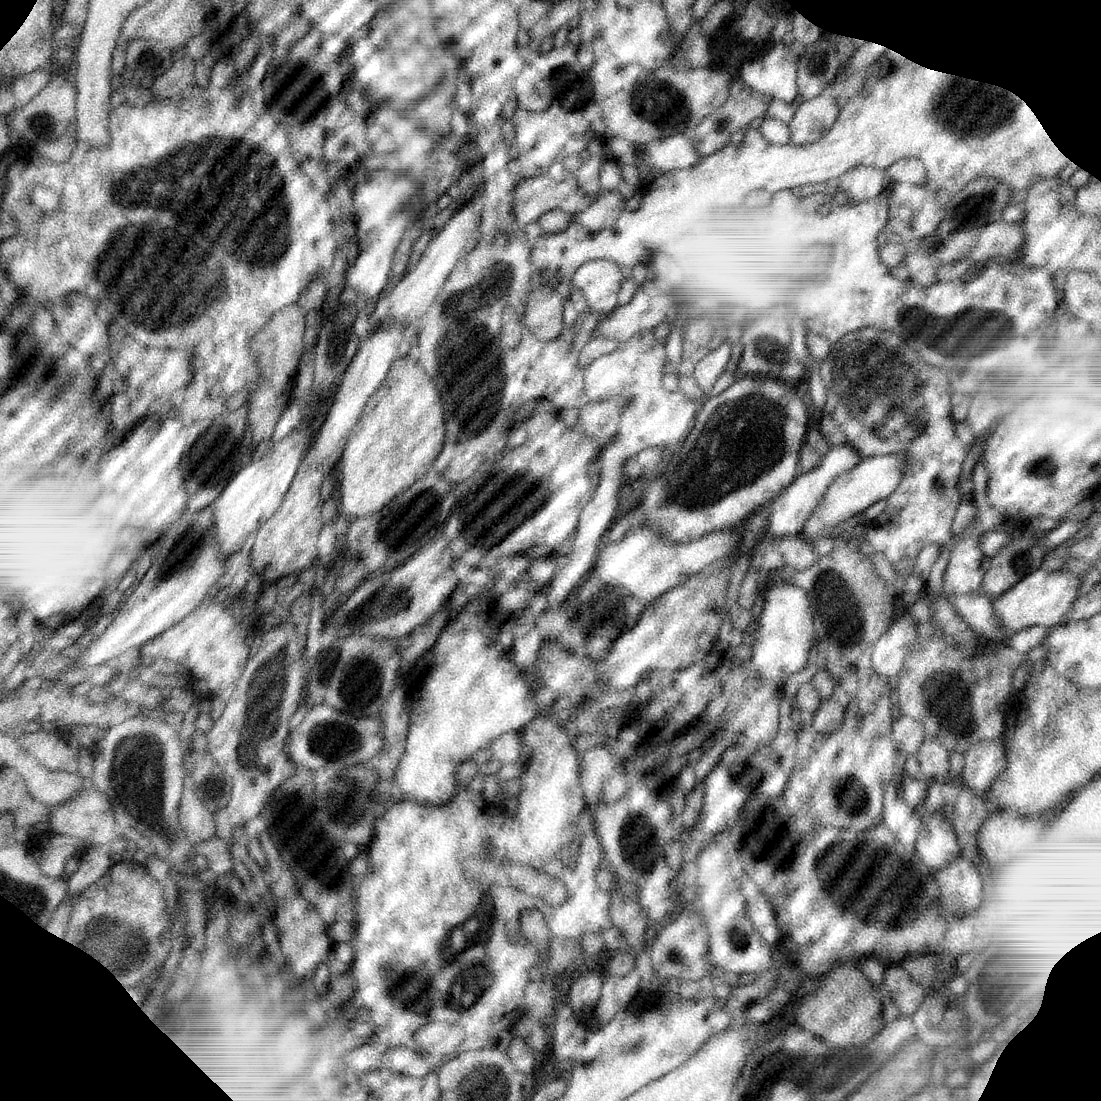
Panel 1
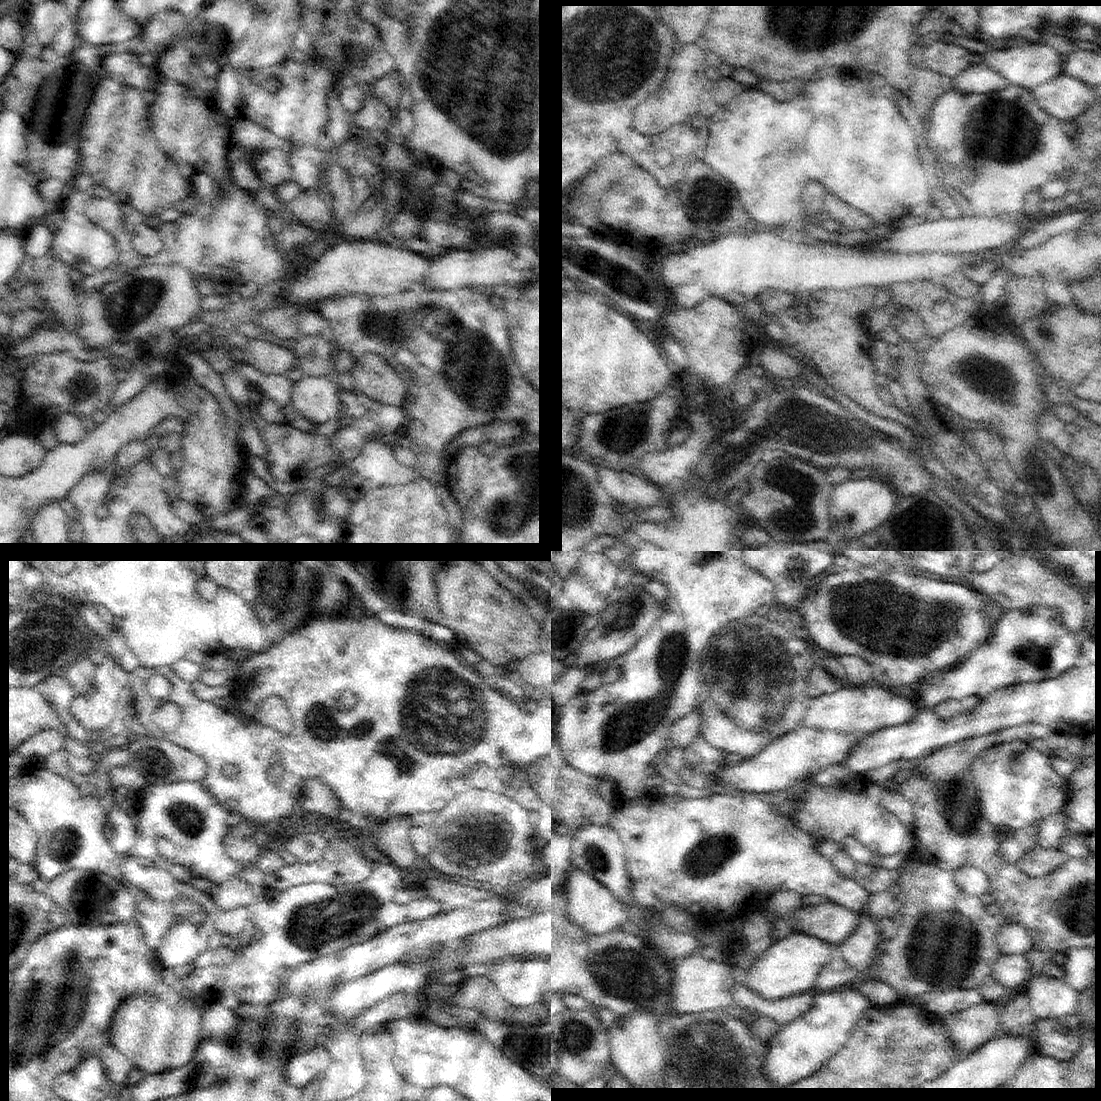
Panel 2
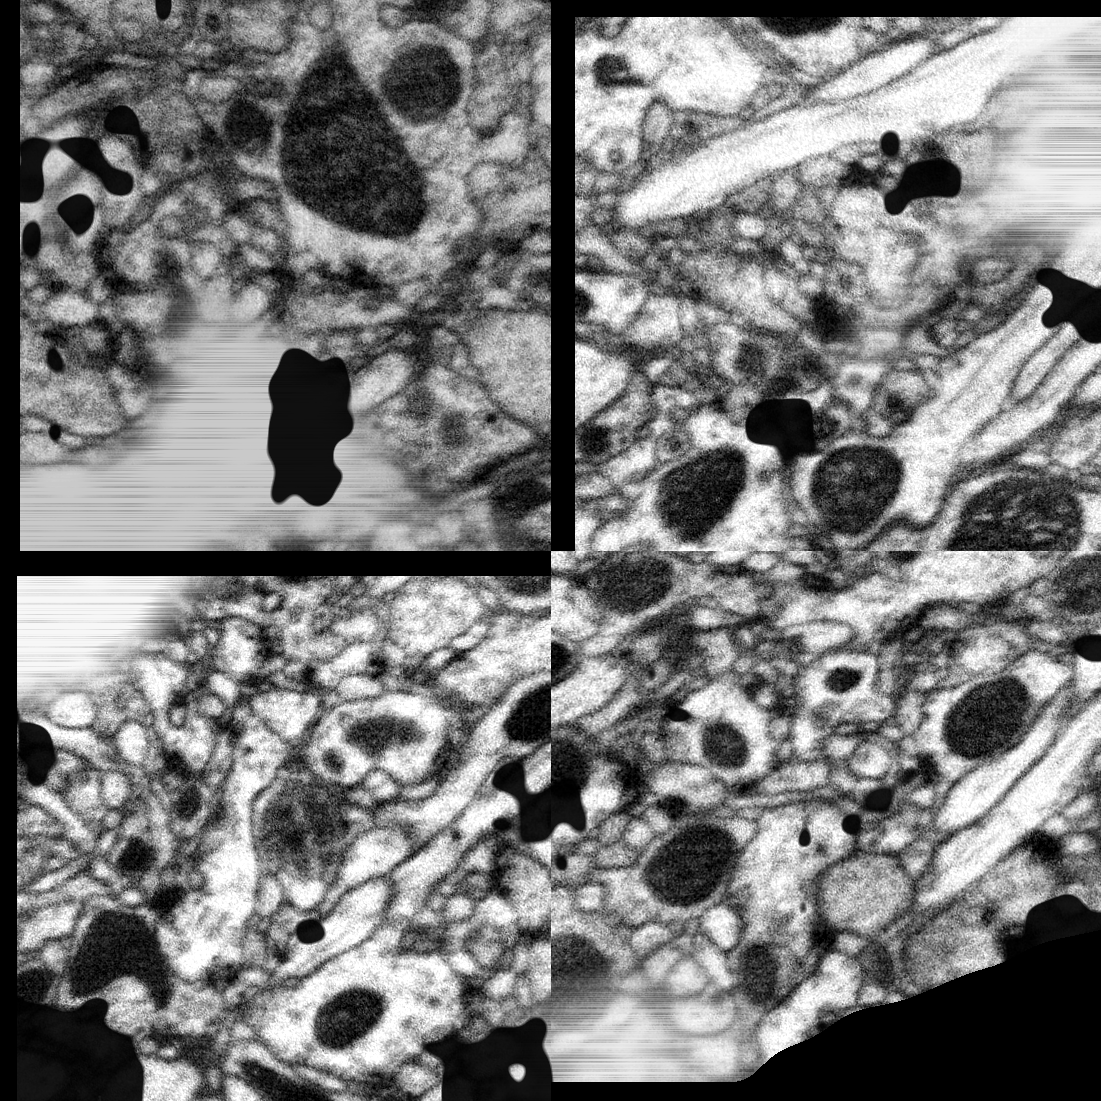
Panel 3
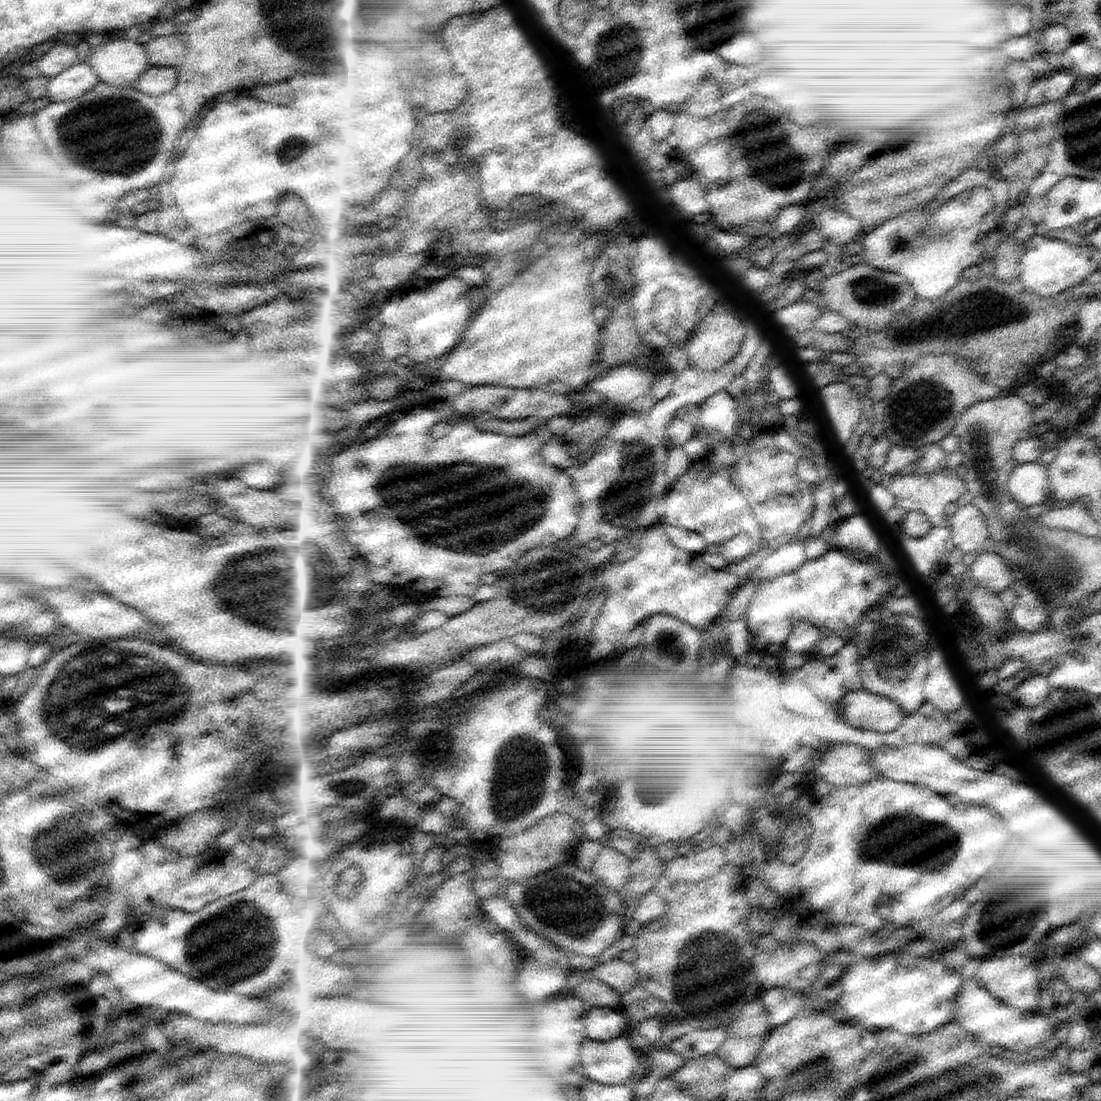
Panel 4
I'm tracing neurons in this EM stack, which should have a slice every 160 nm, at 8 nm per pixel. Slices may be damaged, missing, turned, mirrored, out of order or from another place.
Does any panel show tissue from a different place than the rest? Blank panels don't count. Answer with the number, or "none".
none

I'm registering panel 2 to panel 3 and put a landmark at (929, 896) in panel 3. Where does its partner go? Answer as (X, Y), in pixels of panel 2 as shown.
(206, 1051)

